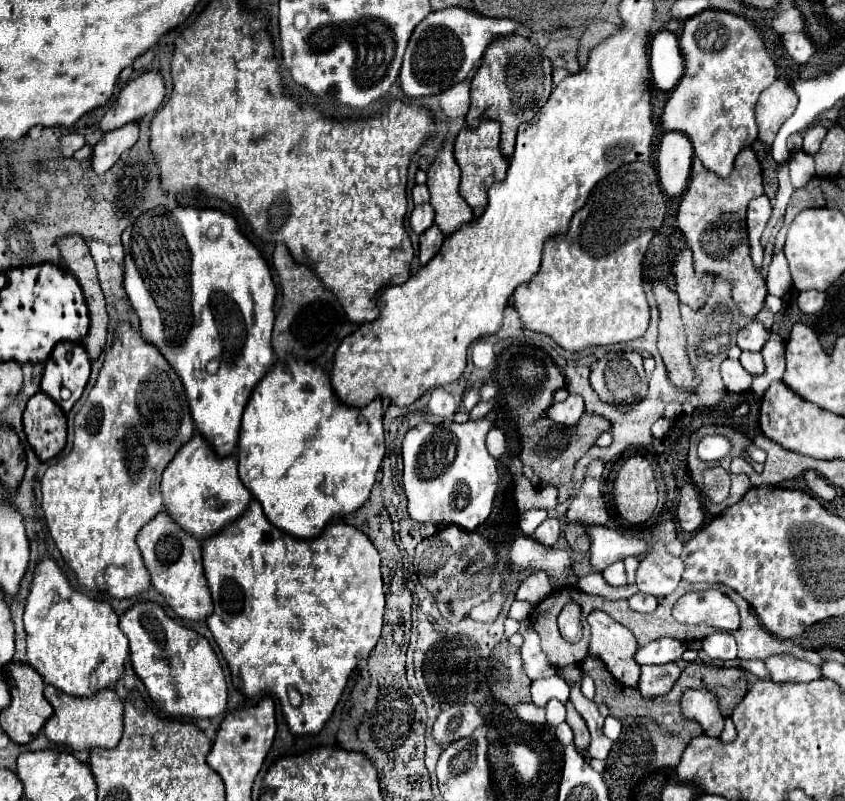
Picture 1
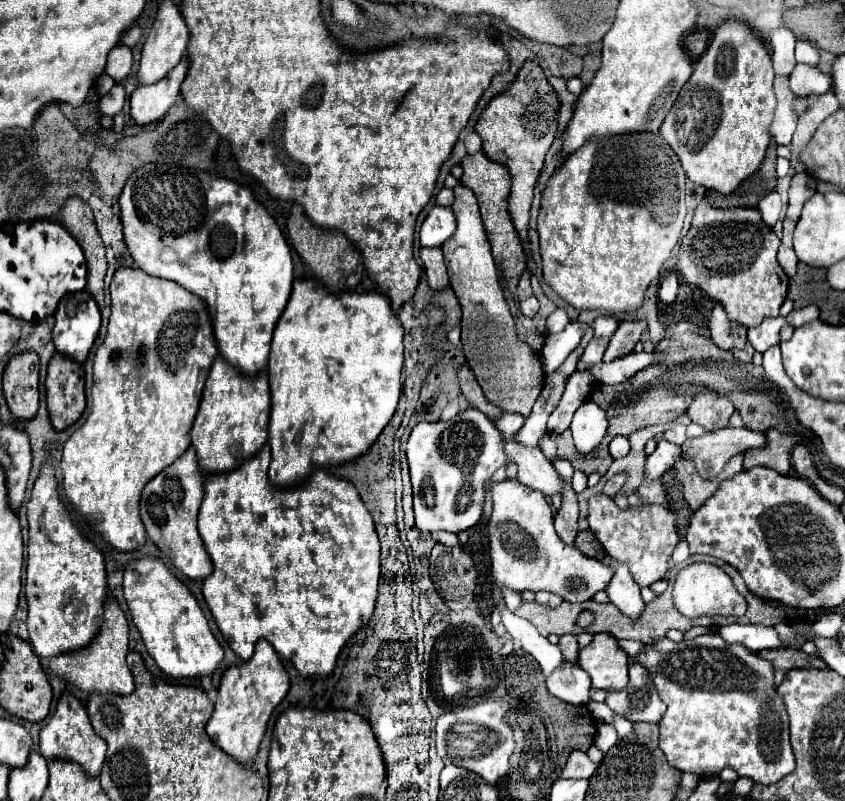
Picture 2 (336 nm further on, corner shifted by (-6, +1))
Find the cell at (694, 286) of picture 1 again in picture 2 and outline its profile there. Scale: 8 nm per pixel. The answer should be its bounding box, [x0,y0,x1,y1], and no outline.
[709,302,747,350]

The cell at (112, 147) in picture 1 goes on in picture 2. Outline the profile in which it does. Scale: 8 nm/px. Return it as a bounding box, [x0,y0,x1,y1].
[131,58,187,126]

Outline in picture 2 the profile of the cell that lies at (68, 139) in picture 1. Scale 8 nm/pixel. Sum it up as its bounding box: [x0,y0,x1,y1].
[99,84,125,116]

